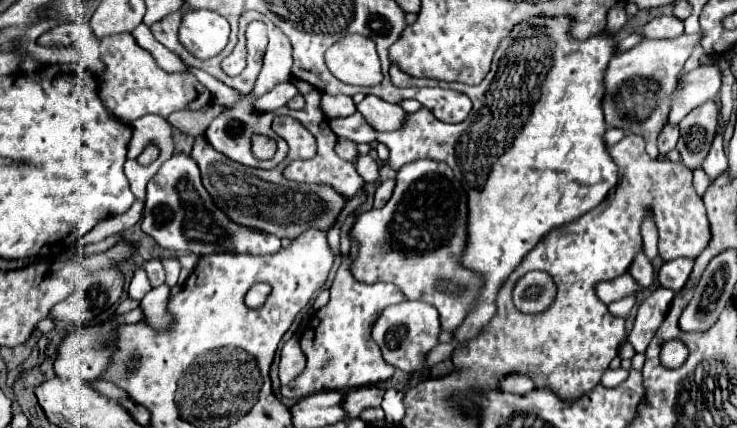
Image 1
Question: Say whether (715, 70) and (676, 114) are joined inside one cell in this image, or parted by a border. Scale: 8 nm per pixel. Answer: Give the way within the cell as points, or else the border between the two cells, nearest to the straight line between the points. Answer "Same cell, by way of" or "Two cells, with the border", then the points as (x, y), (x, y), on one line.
Same cell, by way of (696, 91)

